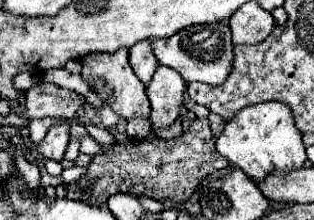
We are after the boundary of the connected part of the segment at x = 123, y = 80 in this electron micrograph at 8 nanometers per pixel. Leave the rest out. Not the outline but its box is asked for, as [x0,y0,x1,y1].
[81,48,151,120]

